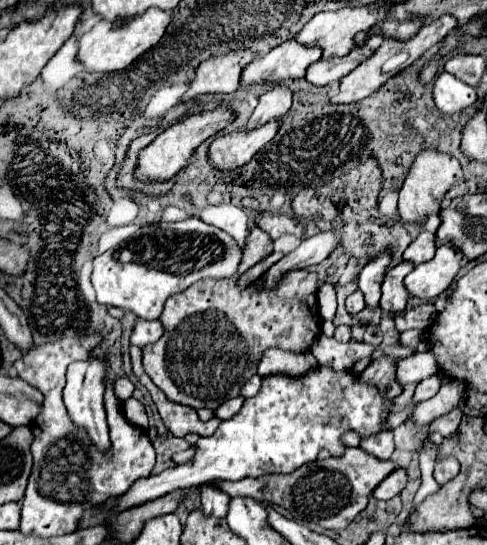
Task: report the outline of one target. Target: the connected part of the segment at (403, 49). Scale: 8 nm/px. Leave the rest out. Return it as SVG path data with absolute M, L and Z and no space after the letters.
M441 16L437 20L429 20L421 26L421 30L407 42L397 42L397 40L383 40L383 44L365 60L361 62L351 74L343 76L339 80L339 90L335 96L329 98L329 104L351 104L351 102L359 102L365 96L373 94L379 86L383 86L391 76L399 74L401 70L405 70L407 66L411 66L417 58L421 58L427 50L431 50L437 42L441 42L441 38L445 38L445 34L449 34L453 30L453 26L457 26L457 20L453 16Z

